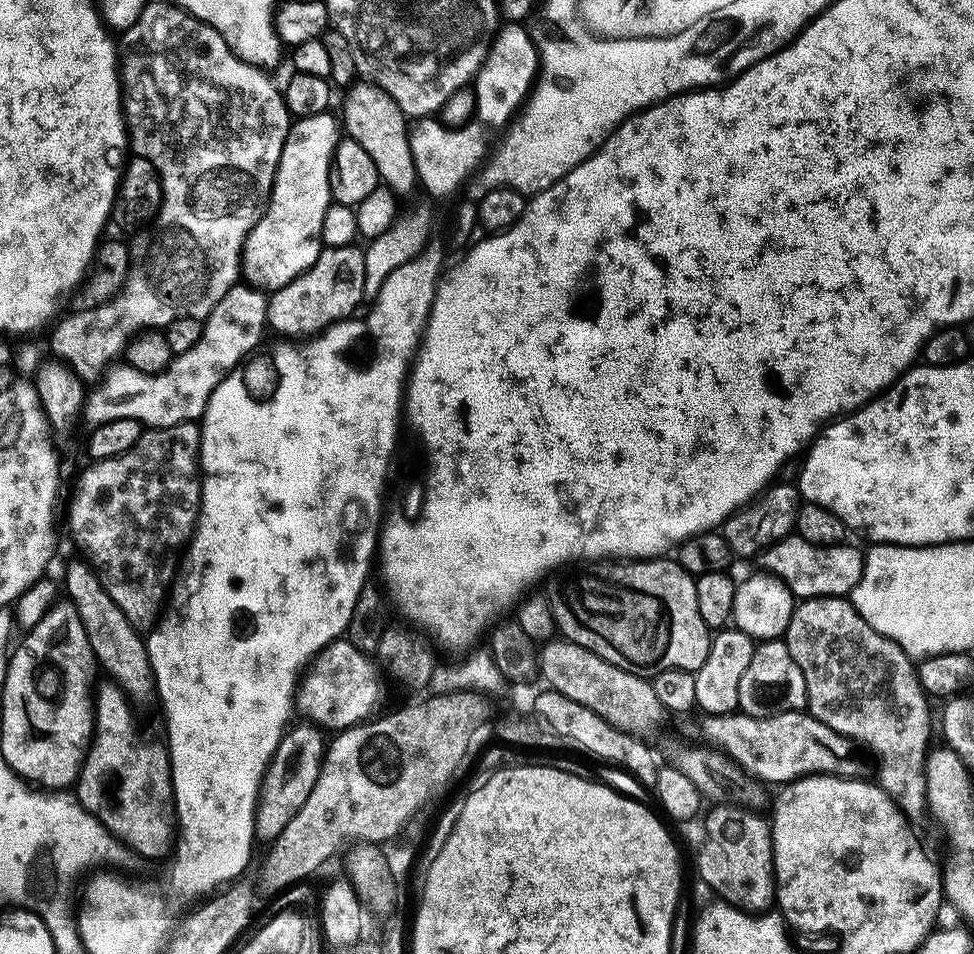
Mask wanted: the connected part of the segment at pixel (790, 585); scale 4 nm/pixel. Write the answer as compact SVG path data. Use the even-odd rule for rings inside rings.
M789 534L783 540L759 553L758 561L765 573L775 577L792 592L793 597L815 600L822 596L847 597L862 578L864 552L851 548L848 542L832 544L829 548L814 546L802 537Z

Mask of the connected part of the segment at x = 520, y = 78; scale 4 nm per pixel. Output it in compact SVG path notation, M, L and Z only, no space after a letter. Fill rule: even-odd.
M508 22L492 39L488 57L478 73L478 120L492 128L500 128L517 115L518 109L528 100L538 76L538 48L528 32L516 22Z

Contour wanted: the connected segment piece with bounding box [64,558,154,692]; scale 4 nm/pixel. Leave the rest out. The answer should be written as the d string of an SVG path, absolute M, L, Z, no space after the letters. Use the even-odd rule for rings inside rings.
M85 559L70 561L64 572L67 599L78 610L79 620L86 630L93 657L103 662L109 674L125 691L150 692L153 689L152 667L148 647L141 633L122 614L113 599L105 592L100 577Z

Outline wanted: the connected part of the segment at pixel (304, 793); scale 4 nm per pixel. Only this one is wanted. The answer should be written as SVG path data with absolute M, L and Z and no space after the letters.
M311 722L303 723L293 723L285 731L264 774L260 798L256 805L256 836L268 840L267 842L275 841L276 837L282 834L282 830L286 830L290 818L294 818L294 814L302 810L306 798L310 798L310 790L314 790L314 782L318 782L320 767L324 765L325 733Z

